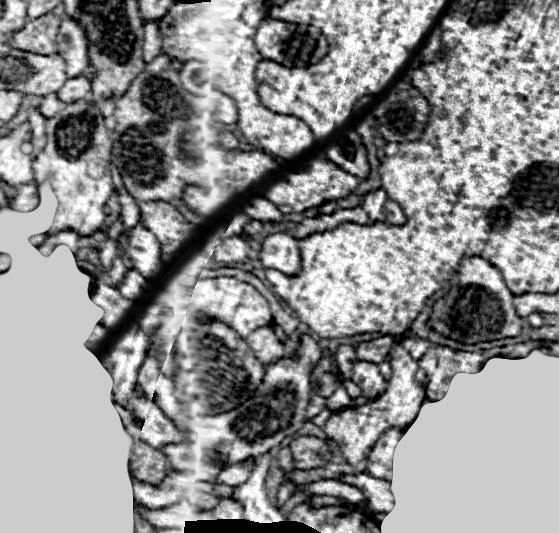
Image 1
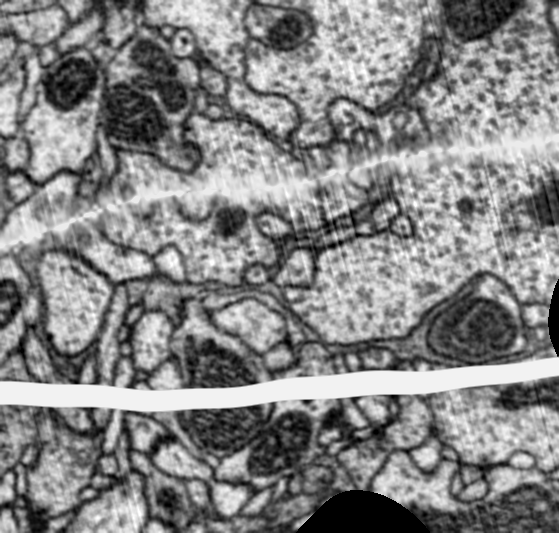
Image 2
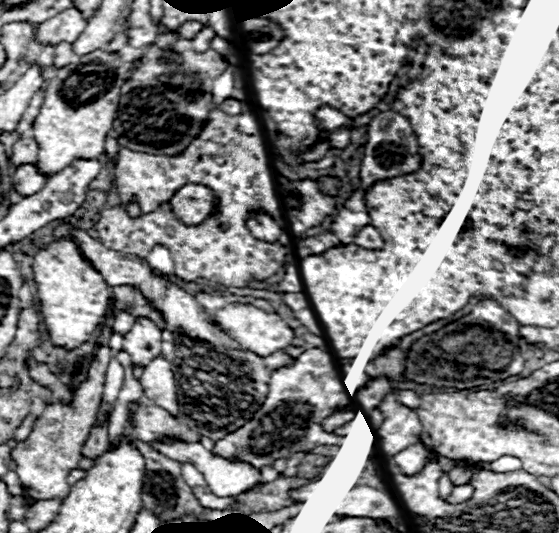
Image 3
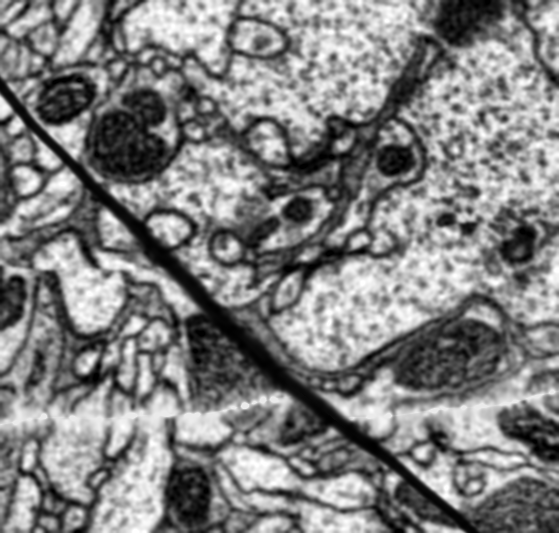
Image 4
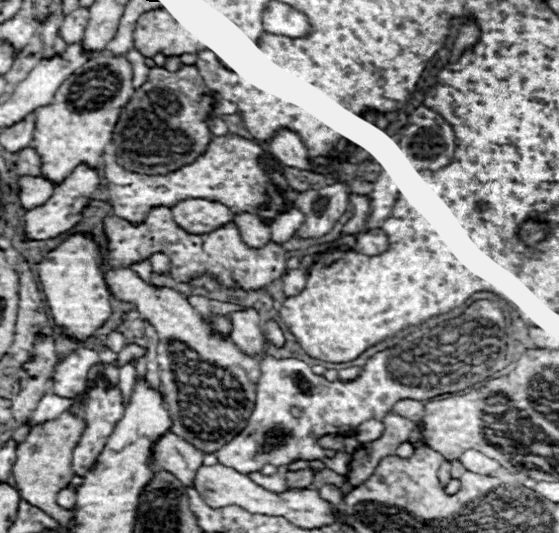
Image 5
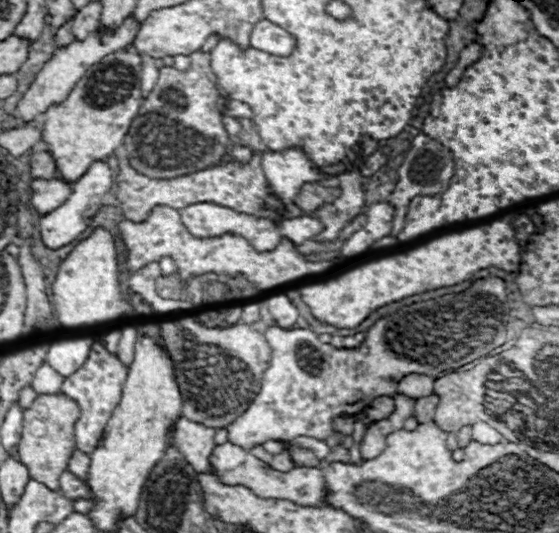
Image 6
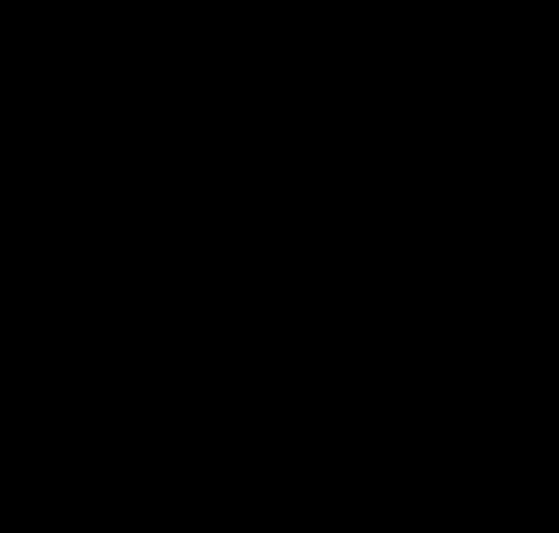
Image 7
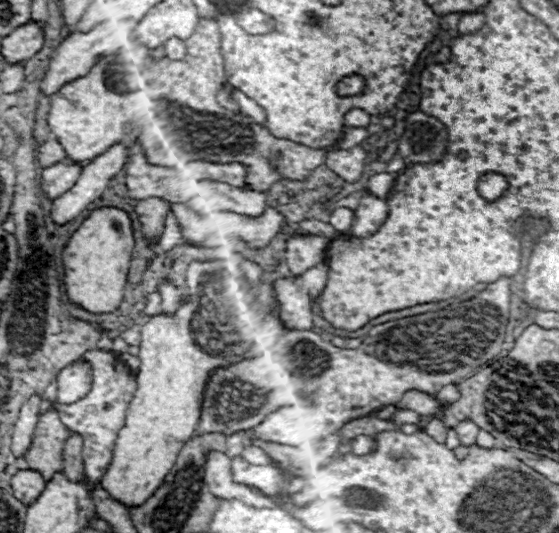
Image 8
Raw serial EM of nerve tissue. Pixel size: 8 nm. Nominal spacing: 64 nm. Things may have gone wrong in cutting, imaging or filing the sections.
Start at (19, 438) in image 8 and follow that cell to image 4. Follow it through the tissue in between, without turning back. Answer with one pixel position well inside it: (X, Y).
(30, 458)

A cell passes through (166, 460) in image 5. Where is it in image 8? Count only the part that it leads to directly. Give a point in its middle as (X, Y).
(472, 517)

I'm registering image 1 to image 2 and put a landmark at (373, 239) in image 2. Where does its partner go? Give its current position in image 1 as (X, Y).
(361, 223)

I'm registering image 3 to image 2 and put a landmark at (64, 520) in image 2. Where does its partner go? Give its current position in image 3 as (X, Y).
(54, 502)

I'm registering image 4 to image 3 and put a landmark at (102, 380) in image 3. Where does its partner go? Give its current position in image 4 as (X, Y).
(116, 379)

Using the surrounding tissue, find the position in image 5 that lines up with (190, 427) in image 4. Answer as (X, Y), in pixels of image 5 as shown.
(157, 451)

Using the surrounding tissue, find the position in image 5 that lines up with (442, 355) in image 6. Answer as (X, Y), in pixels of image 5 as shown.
(437, 382)

